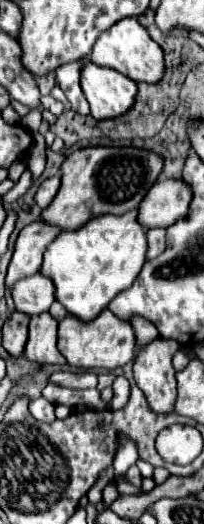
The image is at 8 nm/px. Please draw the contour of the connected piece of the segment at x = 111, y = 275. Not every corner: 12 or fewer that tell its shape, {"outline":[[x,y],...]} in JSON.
{"outline":[[138,209],[62,231],[42,275],[82,321],[138,277]]}

